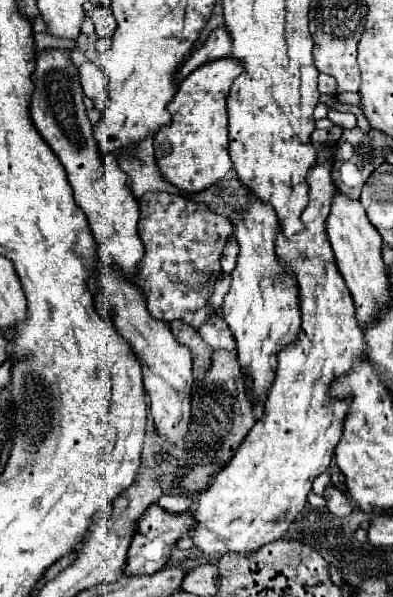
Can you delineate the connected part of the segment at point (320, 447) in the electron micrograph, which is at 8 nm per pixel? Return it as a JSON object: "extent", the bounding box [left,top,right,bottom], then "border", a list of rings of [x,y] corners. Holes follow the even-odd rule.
{"extent":[191,153,365,555],"border":[[[333,153],[319,155],[317,165],[307,175],[309,203],[301,213],[301,221],[305,227],[291,239],[285,239],[281,231],[277,235],[279,263],[283,265],[285,271],[293,273],[299,289],[301,335],[297,335],[295,347],[287,347],[277,355],[275,383],[265,401],[263,417],[257,419],[255,427],[249,431],[247,439],[243,441],[243,447],[239,447],[239,451],[231,457],[231,461],[217,473],[211,487],[195,499],[193,515],[197,519],[197,527],[191,531],[191,537],[193,543],[207,555],[251,553],[263,547],[265,543],[279,539],[287,531],[287,527],[295,521],[299,511],[305,507],[307,493],[311,491],[313,479],[329,467],[333,451],[343,433],[343,419],[347,417],[351,399],[349,397],[333,399],[329,391],[331,391],[331,383],[335,383],[337,377],[347,375],[353,369],[353,365],[361,361],[361,355],[365,353],[365,339],[363,339],[363,329],[355,317],[353,297],[343,277],[339,275],[331,245],[325,235],[325,219],[329,215],[331,199],[335,195],[335,185],[331,179],[331,159]],[[293,245],[303,245],[301,251],[295,253],[295,257],[293,257]]]}

